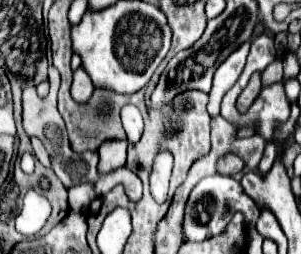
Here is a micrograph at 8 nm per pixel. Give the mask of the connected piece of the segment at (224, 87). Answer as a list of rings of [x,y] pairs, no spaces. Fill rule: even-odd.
[[[249,43],[241,45],[233,55],[229,55],[221,65],[219,69],[215,71],[215,77],[213,77],[213,89],[209,93],[209,103],[207,103],[207,111],[211,117],[217,117],[219,115],[219,107],[221,107],[221,99],[223,95],[229,91],[231,85],[235,85],[235,81],[239,79],[243,67],[245,67],[245,57],[247,57],[247,51],[249,51]]]

